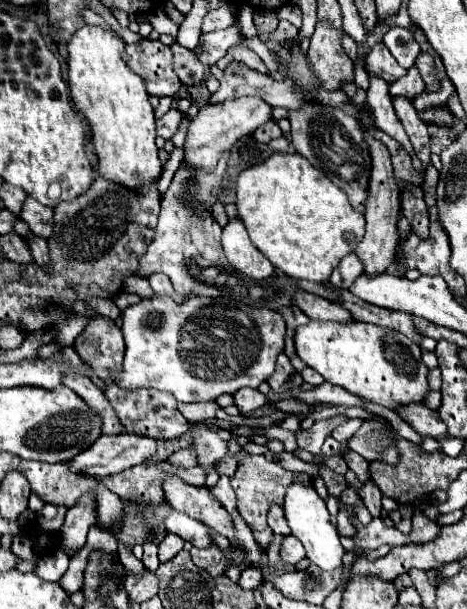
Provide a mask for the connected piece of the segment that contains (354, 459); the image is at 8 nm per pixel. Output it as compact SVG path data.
M350 451L348 457L346 457L346 461L348 461L348 467L350 467L350 469L356 473L356 477L360 479L360 483L366 483L366 481L370 479L370 475L368 475L368 461L366 461L364 457L360 457L358 453Z

